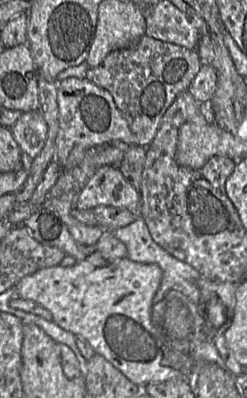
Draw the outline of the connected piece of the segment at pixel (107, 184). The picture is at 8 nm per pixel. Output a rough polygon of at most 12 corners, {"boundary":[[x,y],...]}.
{"boundary":[[102,166],[75,200],[112,206],[139,217],[141,196],[118,167]]}

